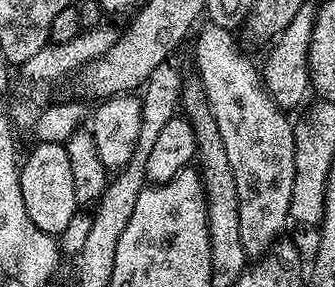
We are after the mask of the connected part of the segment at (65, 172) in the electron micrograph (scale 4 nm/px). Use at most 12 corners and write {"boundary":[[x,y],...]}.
{"boundary":[[40,141],[19,170],[25,211],[58,235],[77,212],[66,144]]}

